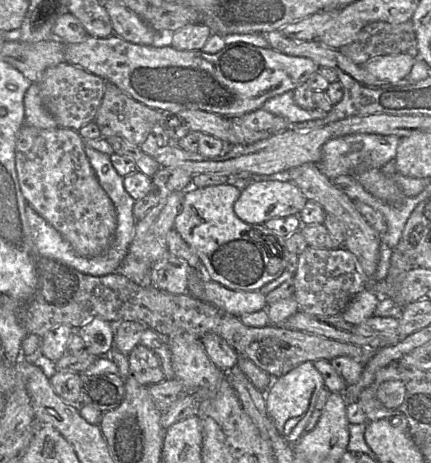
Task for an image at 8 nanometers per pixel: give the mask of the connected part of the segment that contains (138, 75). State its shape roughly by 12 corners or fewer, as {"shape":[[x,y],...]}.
{"shape":[[113,34],[65,62],[166,114],[235,117],[320,71],[244,43],[216,54]]}

